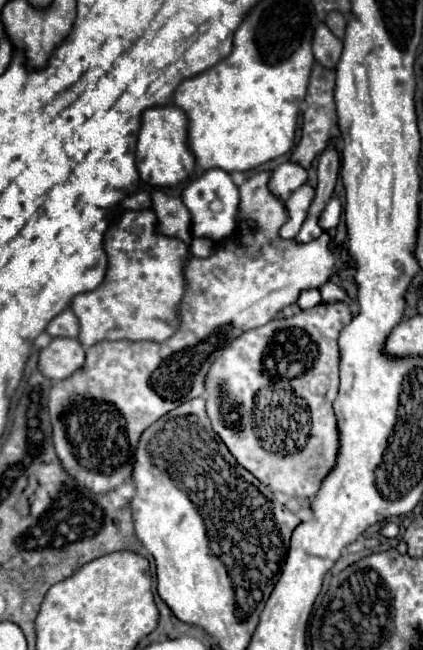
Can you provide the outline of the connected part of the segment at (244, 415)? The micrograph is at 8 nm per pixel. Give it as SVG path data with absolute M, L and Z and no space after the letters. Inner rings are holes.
M342 301L320 303L288 319L272 319L266 325L236 337L208 369L204 379L204 401L214 433L224 441L234 459L270 491L280 491L298 499L312 499L326 475L336 467L340 433L332 403L340 383L338 335L350 321L350 305Z

